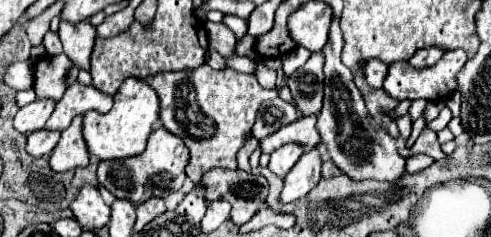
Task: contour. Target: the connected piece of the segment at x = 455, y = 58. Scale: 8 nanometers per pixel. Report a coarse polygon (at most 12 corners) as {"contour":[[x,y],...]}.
{"contour":[[457,48],[423,69],[389,65],[385,91],[395,99],[443,101],[467,62]]}

